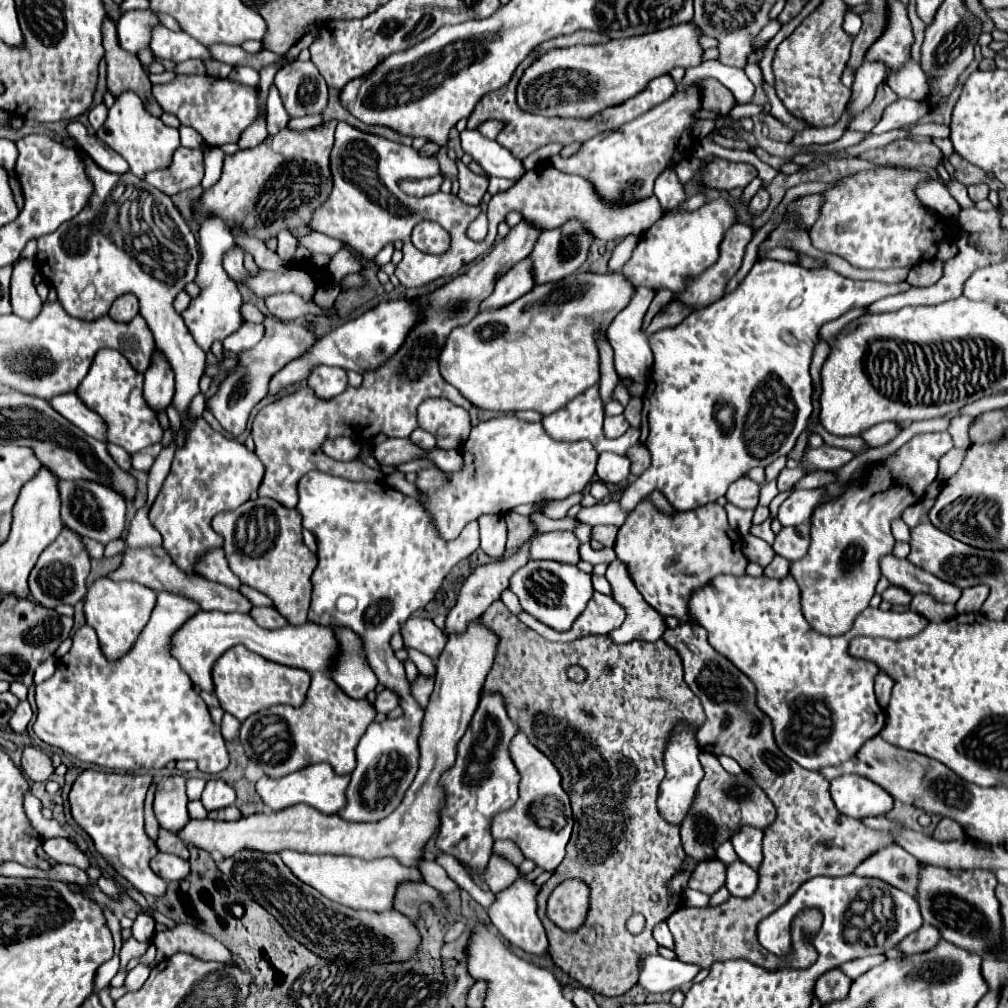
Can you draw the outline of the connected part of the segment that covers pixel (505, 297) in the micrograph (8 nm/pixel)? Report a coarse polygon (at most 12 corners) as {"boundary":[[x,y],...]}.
{"boundary":[[532,259],[518,261],[496,281],[480,309],[508,305],[534,285]]}

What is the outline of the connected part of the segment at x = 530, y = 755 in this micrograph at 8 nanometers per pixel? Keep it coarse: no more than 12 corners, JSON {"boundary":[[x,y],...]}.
{"boundary":[[520,731],[508,753],[520,797],[492,819],[552,873],[574,825],[560,773]]}

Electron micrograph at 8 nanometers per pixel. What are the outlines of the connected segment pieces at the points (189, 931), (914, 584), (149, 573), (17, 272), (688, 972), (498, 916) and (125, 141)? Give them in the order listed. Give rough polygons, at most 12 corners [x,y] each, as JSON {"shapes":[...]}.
{"shapes":[[[176,925],[156,933],[156,961],[182,951],[202,961],[238,965],[214,937]],[[894,555],[880,559],[882,575],[912,595],[956,603],[960,589]],[[162,547],[122,551],[110,579],[192,599],[202,611],[250,613],[236,589],[188,575]],[[18,261],[10,281],[12,311],[26,321],[42,309],[32,281],[36,263]],[[642,955],[638,985],[664,993],[688,985],[700,967]],[[518,877],[488,917],[504,939],[548,953],[536,915],[536,885]],[[122,93],[98,137],[144,179],[166,169],[178,129]]]}

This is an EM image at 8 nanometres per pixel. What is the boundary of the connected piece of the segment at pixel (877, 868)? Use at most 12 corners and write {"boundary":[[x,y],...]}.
{"boundary":[[898,845],[864,859],[854,875],[876,877],[908,895],[918,861]]}

